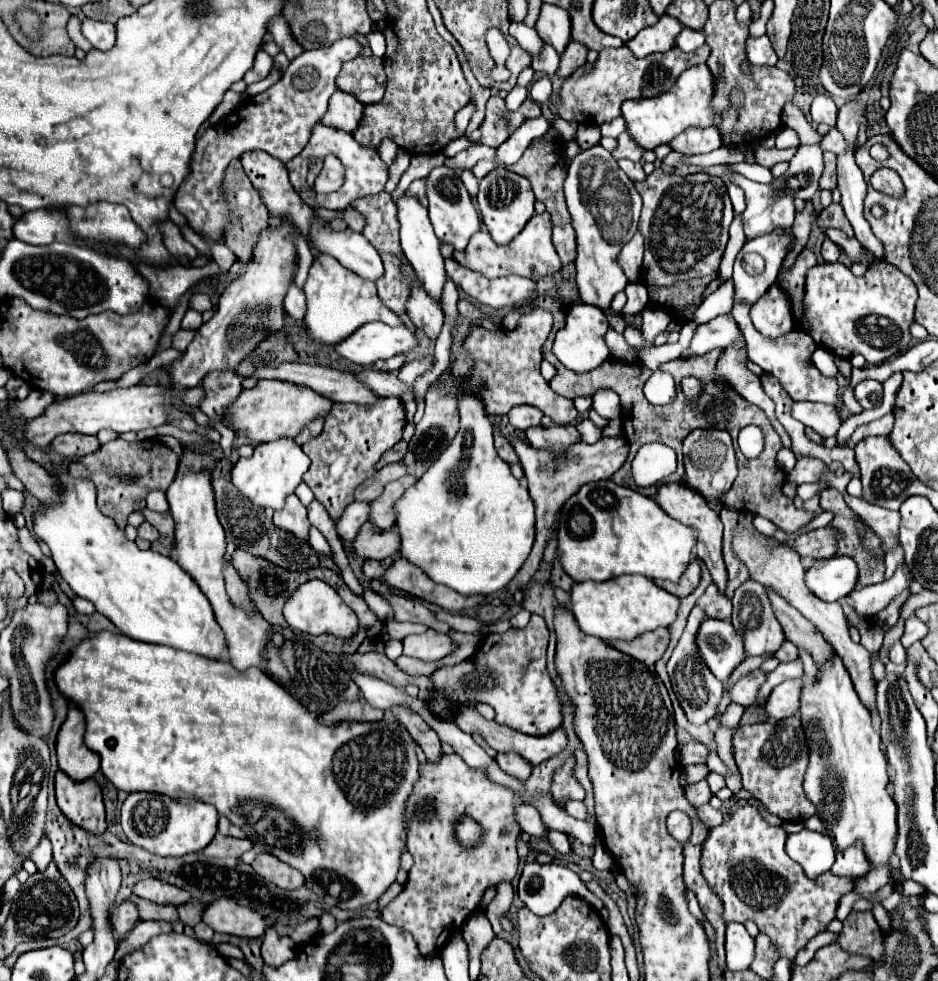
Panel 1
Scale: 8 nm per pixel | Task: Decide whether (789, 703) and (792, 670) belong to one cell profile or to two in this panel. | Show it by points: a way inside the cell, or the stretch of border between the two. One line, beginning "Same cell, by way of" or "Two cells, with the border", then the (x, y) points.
Two cells, with the border (763, 705), (777, 685), (780, 685), (783, 681), (802, 678)

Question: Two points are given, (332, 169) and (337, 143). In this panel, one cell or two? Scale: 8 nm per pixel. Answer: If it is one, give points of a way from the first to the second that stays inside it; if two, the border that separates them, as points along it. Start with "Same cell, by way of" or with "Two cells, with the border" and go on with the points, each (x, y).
Two cells, with the border (312, 190), (314, 190), (315, 194), (331, 194), (337, 192), (343, 186), (345, 170), (341, 161), (335, 155), (328, 155), (323, 160)

